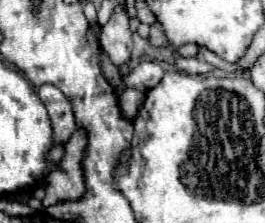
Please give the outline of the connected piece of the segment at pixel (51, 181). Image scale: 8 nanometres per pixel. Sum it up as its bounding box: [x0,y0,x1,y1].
[42,131,86,207]

